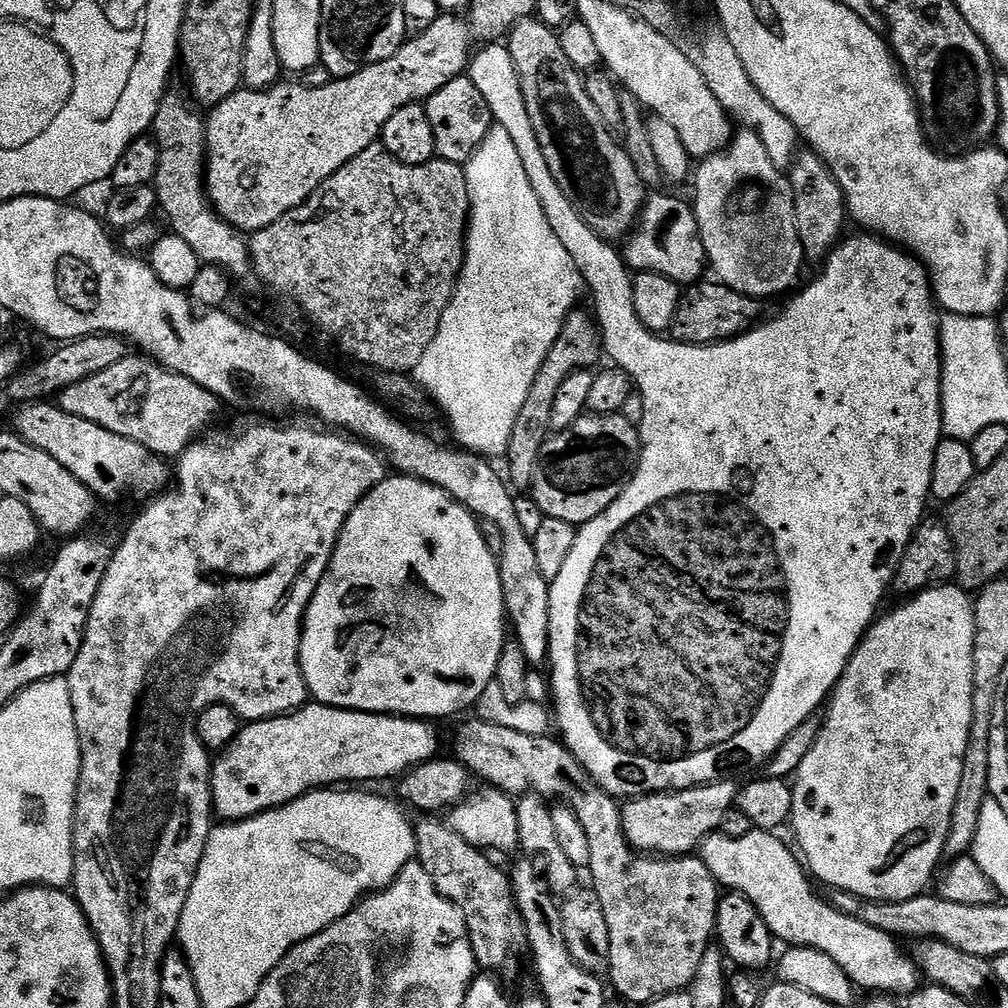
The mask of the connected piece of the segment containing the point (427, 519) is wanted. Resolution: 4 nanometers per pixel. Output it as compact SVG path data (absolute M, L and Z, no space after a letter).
M403 474L389 475L381 484L374 486L366 495L360 499L360 504L348 515L348 521L344 524L343 531L336 543L336 549L332 552L332 561L328 563L326 574L314 594L314 598L308 603L308 611L304 615L304 630L300 636L300 665L304 671L304 677L308 679L309 693L319 703L329 704L335 708L349 708L355 712L383 712L394 716L410 716L413 718L433 718L432 716L452 716L455 712L464 712L468 707L475 705L480 696L497 679L500 670L500 659L506 647L504 640L504 622L506 626L506 605L504 602L504 577L501 565L498 563L497 553L488 545L488 539L484 537L484 530L481 521L477 519L467 504L456 500L445 488L437 484L420 480L417 476L405 476Z

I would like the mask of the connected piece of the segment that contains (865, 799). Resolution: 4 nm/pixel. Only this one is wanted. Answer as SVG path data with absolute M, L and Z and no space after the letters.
M945 582L937 584L934 588L927 588L924 592L917 592L905 600L908 601L901 608L894 609L889 616L881 615L865 632L863 640L856 647L856 652L848 661L846 670L831 693L824 725L818 734L818 742L814 742L814 750L806 754L792 784L790 824L791 827L796 827L796 836L800 839L799 851L811 875L817 881L820 879L822 883L829 884L832 890L849 892L867 900L905 900L911 896L919 896L927 889L924 887L931 882L932 875L935 874L936 867L944 856L946 838L958 798L958 784L962 782L964 755L968 749L972 725L976 646L976 609L973 597L955 583Z

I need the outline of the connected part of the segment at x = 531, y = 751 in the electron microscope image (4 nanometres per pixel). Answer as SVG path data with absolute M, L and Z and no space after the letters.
M473 718L460 728L460 741L456 744L454 756L467 766L469 772L478 776L480 774L491 787L499 788L513 798L521 794L535 794L540 798L561 796L565 805L575 809L577 818L581 820L590 838L590 872L596 883L593 884L594 890L602 902L602 910L606 910L606 926L610 926L608 963L613 986L630 1003L640 1006L647 1006L651 1000L671 992L685 991L695 980L702 966L702 958L714 940L716 915L722 895L720 885L699 855L642 858L624 832L621 805L592 779L591 773L576 759L563 739L552 739L551 735L522 734L495 720Z

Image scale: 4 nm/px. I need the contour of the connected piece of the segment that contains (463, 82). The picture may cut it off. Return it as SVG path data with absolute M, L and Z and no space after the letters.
M467 74L455 76L427 100L426 107L431 125L434 126L436 156L446 162L467 165L494 127L492 111L482 96L482 90L478 90Z

